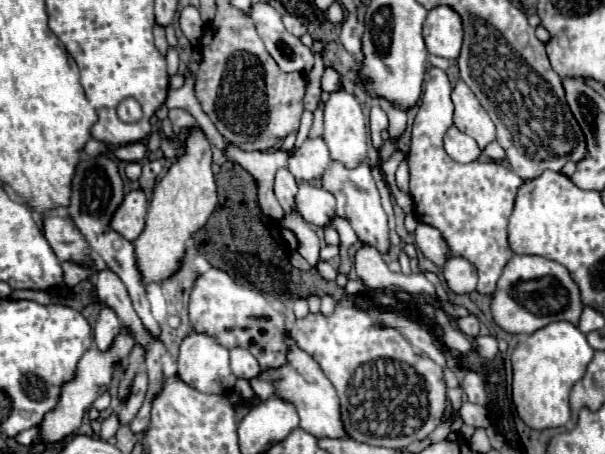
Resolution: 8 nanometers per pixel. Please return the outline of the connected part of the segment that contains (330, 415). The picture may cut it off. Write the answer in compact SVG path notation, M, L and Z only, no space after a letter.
M286 336L288 344L288 360L278 370L268 370L260 374L260 380L268 380L274 384L276 394L288 402L294 402L298 416L300 416L300 428L310 432L316 438L348 438L344 424L340 422L340 402L338 394L332 386L332 382L324 376L320 366L304 352L300 350L290 336Z

